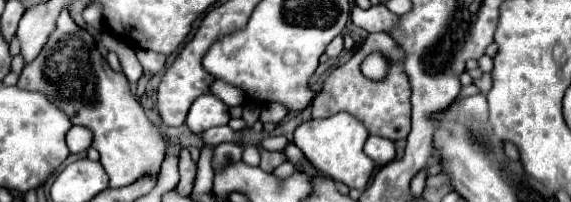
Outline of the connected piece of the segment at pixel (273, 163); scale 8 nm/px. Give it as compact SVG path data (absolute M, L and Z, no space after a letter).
M257 142L255 146L259 148L259 154L261 154L261 168L263 168L265 172L273 172L279 164L283 164L283 162L285 162L285 156L283 156L281 152L265 150L265 148L261 148L261 144L259 144L259 142Z

